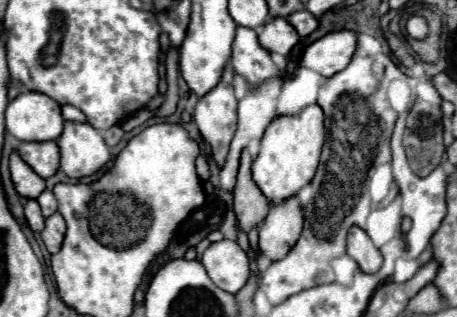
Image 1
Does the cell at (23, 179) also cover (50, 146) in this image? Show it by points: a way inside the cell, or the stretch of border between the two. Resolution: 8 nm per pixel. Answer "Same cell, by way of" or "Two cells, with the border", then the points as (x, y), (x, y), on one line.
Two cells, with the border (17, 150), (21, 158), (42, 179), (46, 180)

